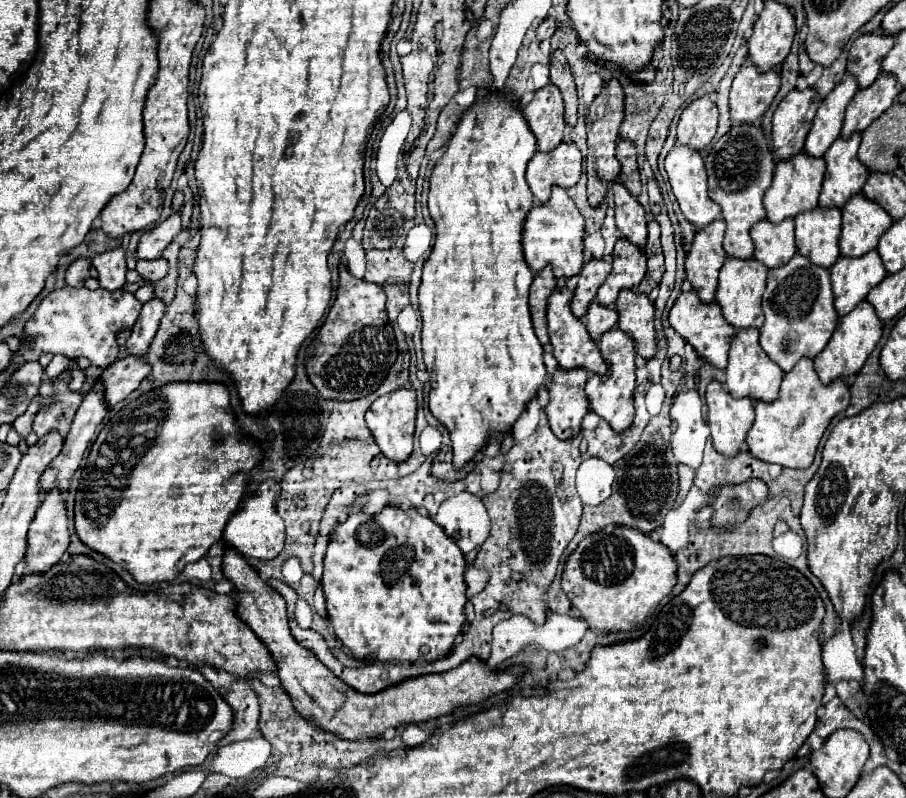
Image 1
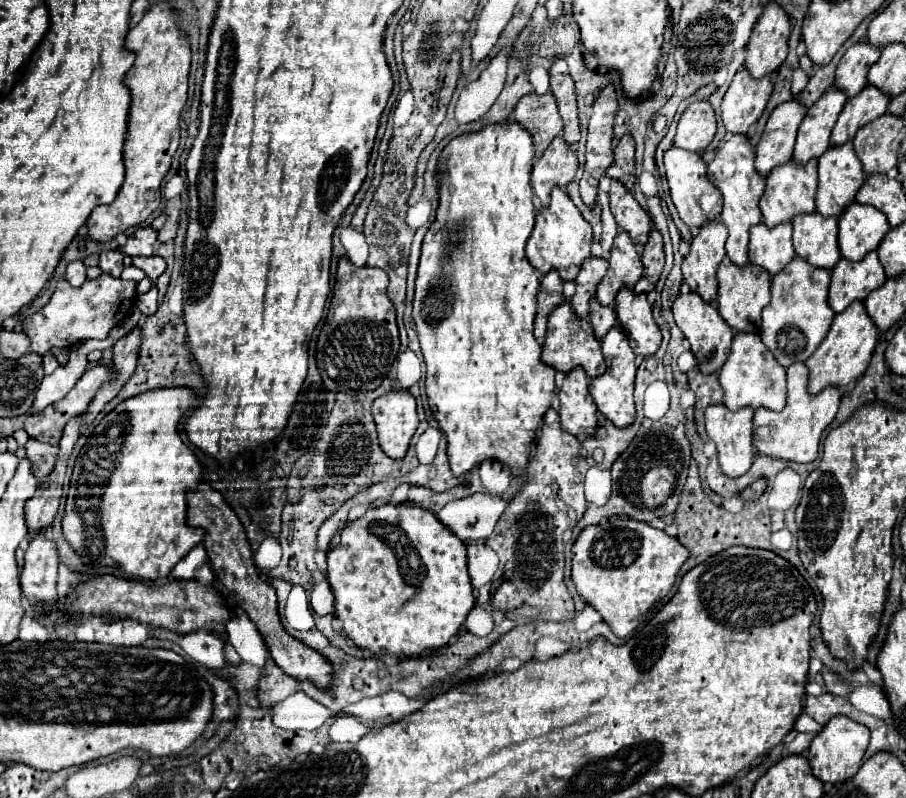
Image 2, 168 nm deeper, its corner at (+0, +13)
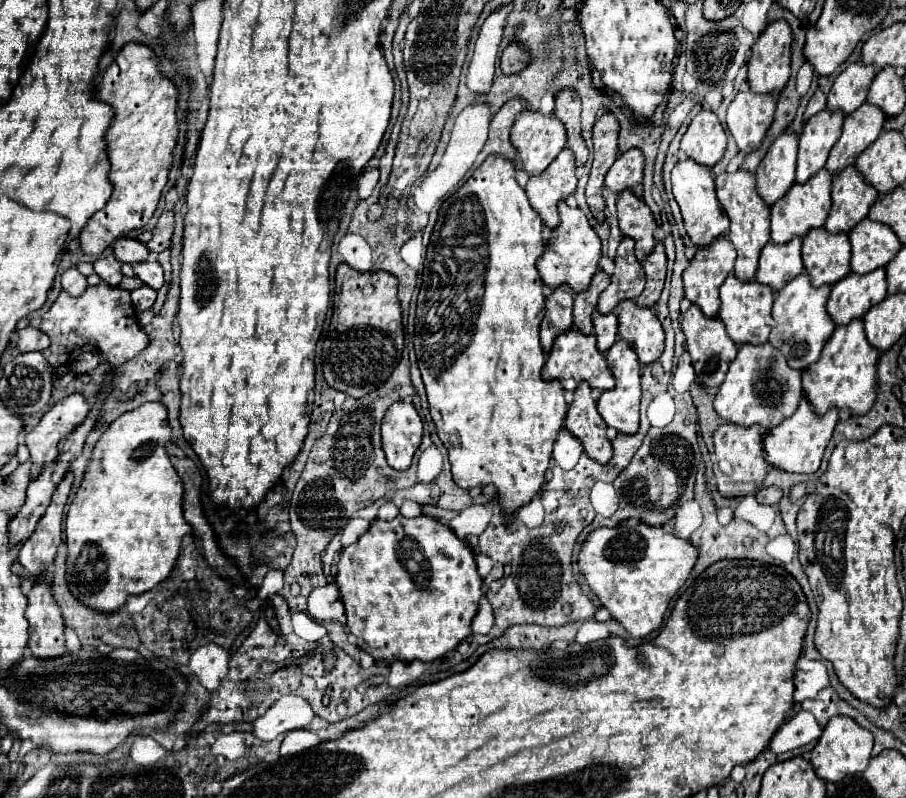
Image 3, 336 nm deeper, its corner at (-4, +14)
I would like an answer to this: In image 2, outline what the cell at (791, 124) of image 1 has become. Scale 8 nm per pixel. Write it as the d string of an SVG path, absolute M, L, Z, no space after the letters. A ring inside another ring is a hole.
M798 99L778 105L756 145L756 171L760 177L768 177L774 167L784 165L792 159L796 131L806 115L806 107Z

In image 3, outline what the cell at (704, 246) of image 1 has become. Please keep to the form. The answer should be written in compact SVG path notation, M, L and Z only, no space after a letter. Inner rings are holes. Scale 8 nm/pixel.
M722 236L710 246L700 246L686 268L686 298L700 306L706 316L716 316L720 310L720 286L732 274L736 250Z

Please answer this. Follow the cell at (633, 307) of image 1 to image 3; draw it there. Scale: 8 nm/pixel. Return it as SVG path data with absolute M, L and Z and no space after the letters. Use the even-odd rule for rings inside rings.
M634 300L620 302L616 306L614 314L618 316L618 332L620 332L620 338L624 338L634 348L634 352L638 354L638 360L642 364L656 362L662 356L662 352L664 352L664 328L662 328L660 320L656 318L656 314L650 308L640 308Z

